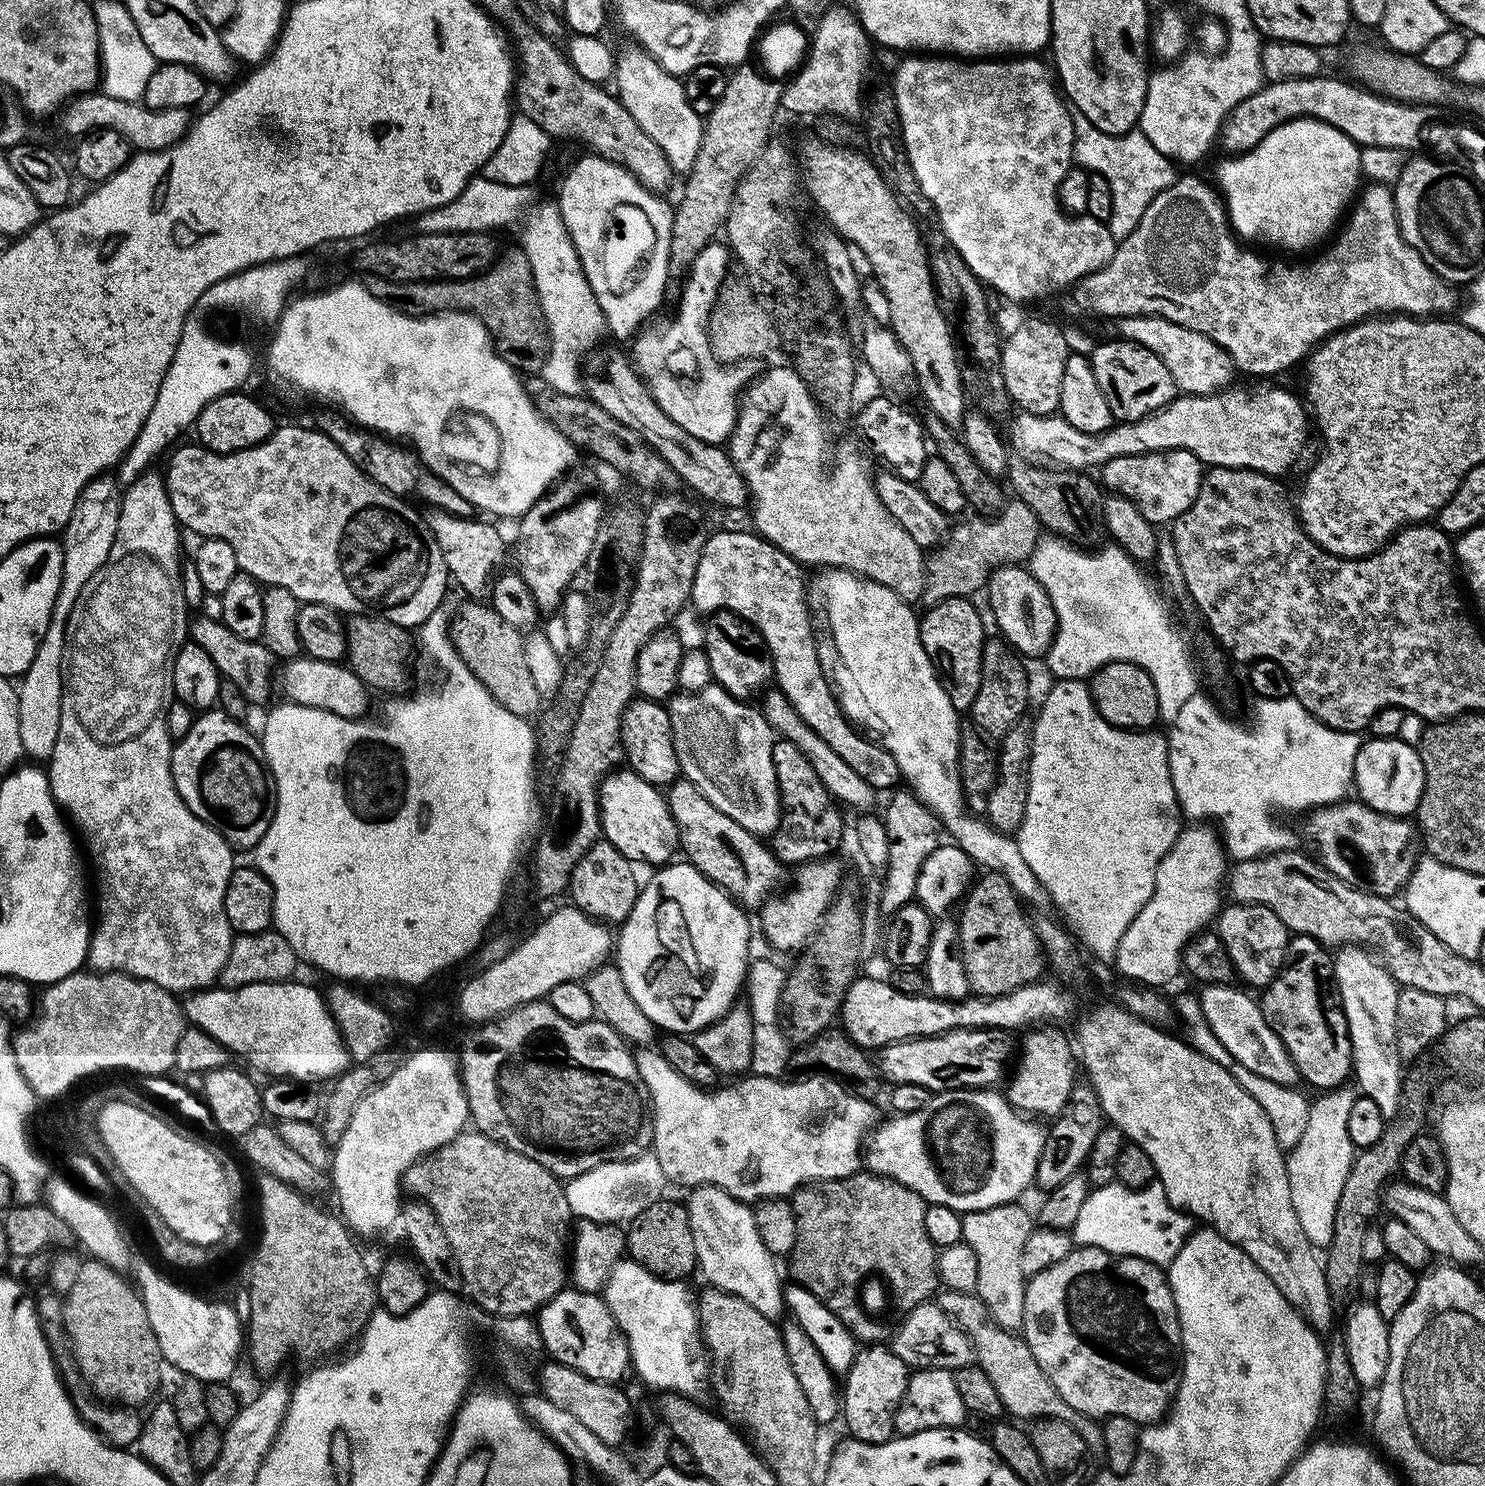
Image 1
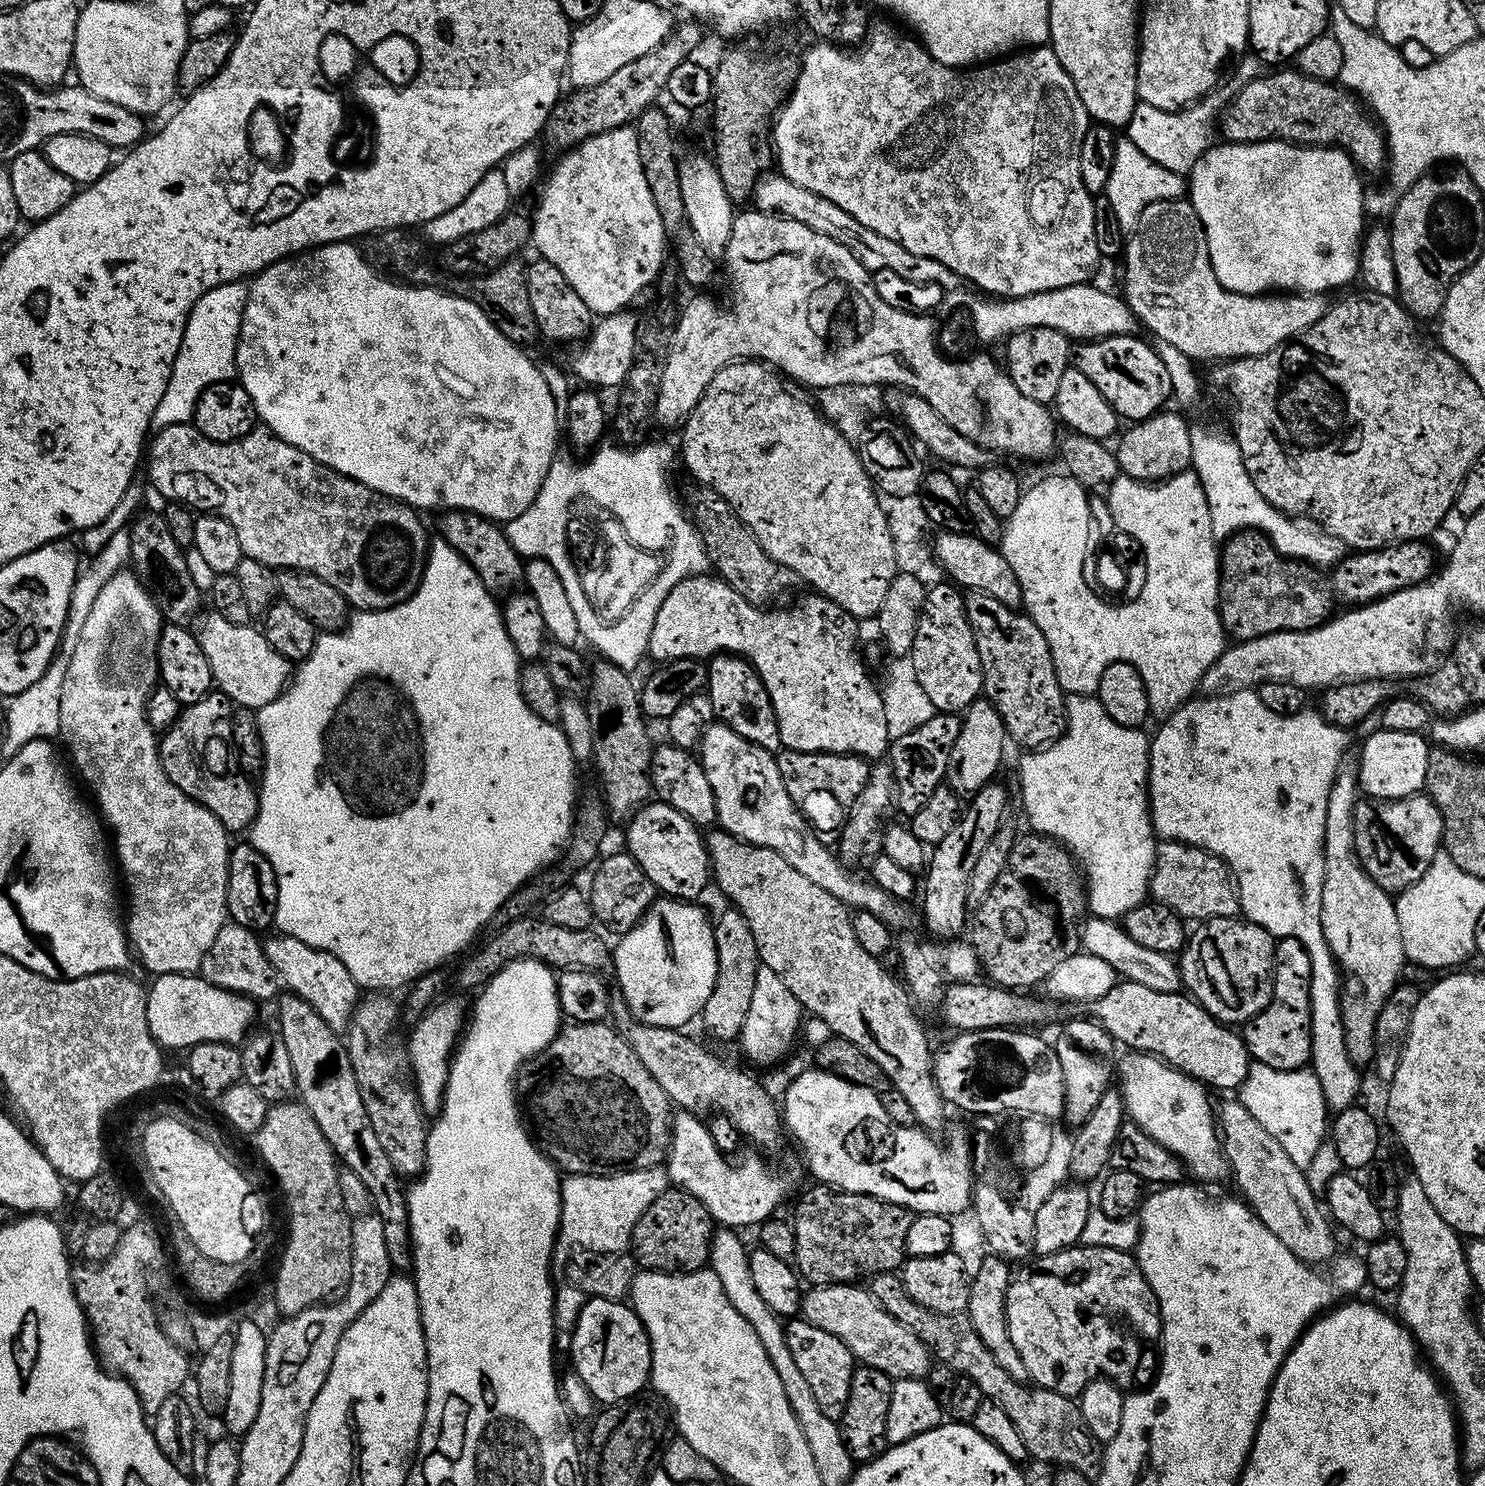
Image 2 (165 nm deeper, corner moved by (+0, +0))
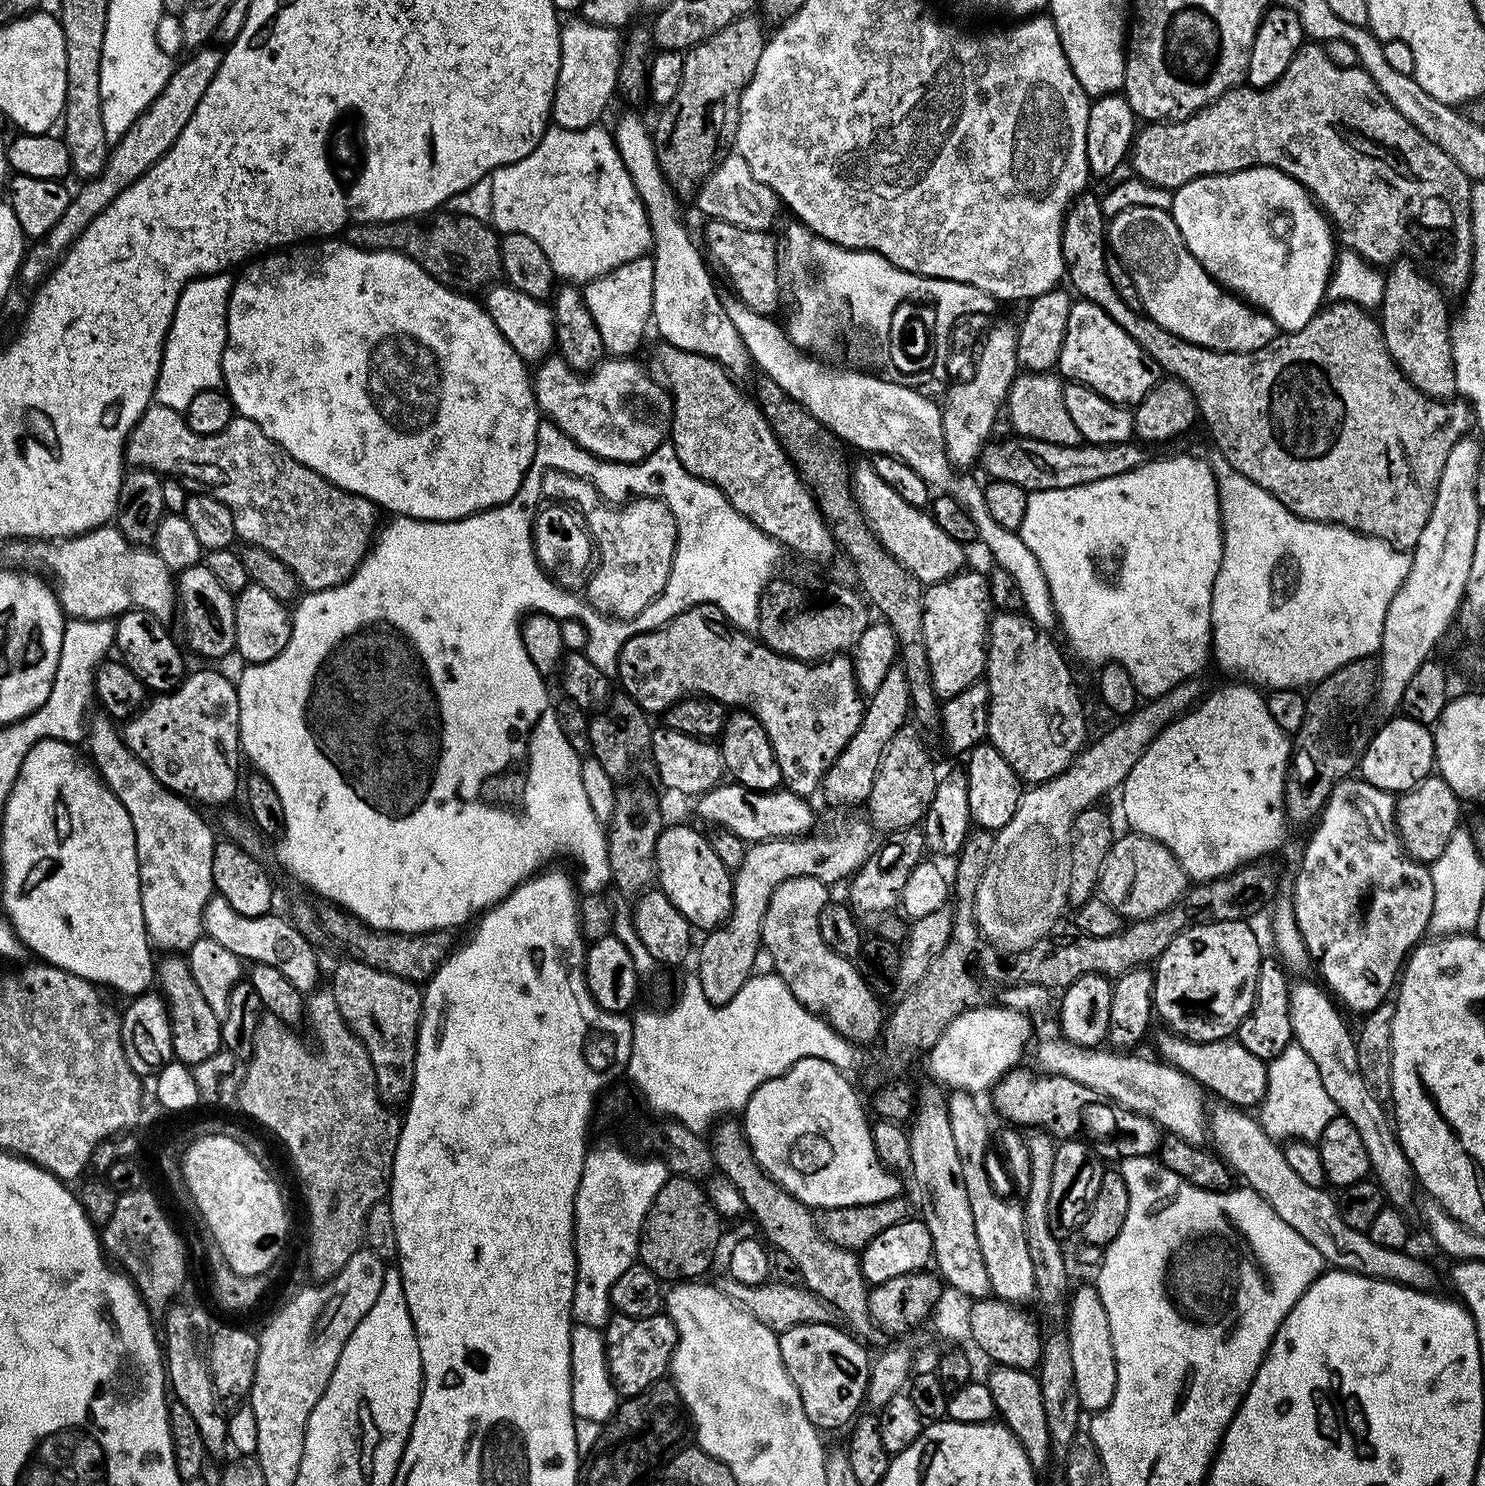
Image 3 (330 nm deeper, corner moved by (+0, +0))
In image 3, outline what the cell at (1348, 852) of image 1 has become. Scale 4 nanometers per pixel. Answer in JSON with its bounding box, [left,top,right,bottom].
[1396,774,1461,864]

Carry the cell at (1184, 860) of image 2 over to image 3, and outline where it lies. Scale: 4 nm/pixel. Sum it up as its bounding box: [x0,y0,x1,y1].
[1097,832,1190,921]

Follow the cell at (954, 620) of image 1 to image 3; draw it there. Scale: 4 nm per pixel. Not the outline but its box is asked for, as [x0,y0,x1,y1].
[922,571,994,698]

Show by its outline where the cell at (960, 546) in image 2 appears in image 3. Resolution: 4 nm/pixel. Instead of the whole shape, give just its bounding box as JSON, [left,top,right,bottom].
[851,463,965,586]

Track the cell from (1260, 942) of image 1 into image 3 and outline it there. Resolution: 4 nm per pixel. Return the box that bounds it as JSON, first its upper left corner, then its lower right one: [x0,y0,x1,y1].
[1152,920,1262,1044]

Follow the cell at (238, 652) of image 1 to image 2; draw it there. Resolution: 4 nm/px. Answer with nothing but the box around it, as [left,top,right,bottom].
[130,511,202,625]

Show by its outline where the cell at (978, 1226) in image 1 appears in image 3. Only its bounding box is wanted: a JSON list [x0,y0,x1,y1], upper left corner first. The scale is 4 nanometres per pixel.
[987,1367,1053,1470]

